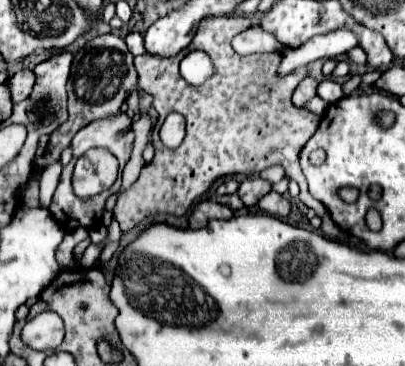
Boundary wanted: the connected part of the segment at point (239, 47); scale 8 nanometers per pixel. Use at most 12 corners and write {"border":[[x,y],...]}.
{"border":[[249,27],[233,39],[239,55],[285,51],[269,31]]}

